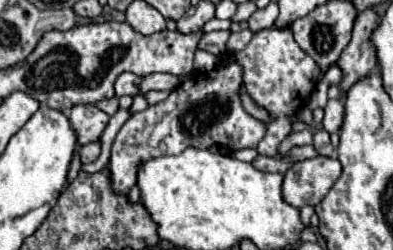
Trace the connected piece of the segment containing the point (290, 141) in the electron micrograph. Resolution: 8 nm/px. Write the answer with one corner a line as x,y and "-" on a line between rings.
308,129
298,131
298,133
292,131
279,145
279,152
284,155
294,147
302,147
302,145
310,145
310,143
312,143
312,131
308,131

